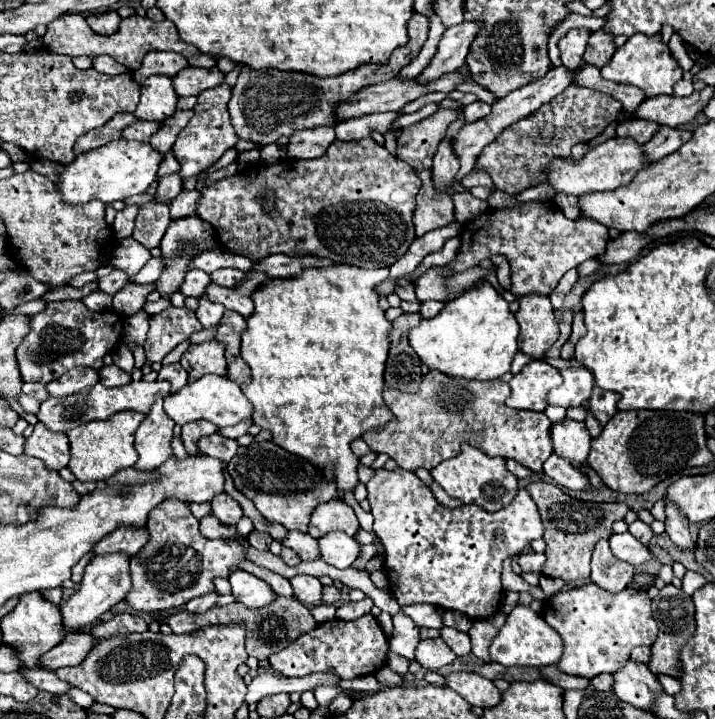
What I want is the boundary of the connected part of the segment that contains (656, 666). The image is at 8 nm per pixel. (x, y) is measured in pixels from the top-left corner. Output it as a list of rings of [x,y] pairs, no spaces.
[[[666,585],[664,589],[660,589],[658,597],[652,601],[652,609],[654,609],[654,619],[658,623],[660,633],[656,643],[652,645],[652,659],[648,667],[652,669],[654,675],[678,677],[678,673],[682,673],[682,669],[678,669],[678,653],[682,651],[682,647],[688,643],[688,639],[694,635],[694,629],[696,629],[694,603],[690,597],[684,597],[682,589],[676,589],[674,585]]]

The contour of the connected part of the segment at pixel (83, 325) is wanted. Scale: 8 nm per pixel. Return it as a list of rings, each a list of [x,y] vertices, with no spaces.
[[[66,299],[48,303],[42,313],[36,313],[30,321],[30,333],[18,347],[18,367],[22,381],[38,381],[42,385],[58,379],[72,367],[100,369],[104,365],[104,355],[120,341],[122,321],[118,313],[90,311],[82,301]]]

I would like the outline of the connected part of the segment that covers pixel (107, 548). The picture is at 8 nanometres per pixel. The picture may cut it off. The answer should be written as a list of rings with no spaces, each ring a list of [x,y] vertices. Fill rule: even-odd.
[[[120,525],[118,529],[114,529],[114,533],[108,533],[102,541],[98,541],[98,545],[94,545],[92,551],[94,555],[124,551],[134,557],[146,543],[148,543],[146,525],[142,525],[142,529],[130,529],[130,525]]]

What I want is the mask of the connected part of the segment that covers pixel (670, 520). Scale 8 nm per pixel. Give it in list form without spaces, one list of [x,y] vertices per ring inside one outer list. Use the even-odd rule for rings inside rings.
[[[664,497],[662,501],[664,501],[664,511],[666,511],[666,533],[670,535],[670,541],[674,545],[678,545],[680,549],[694,551],[696,543],[690,537],[688,521],[684,519],[684,515],[680,513],[680,509],[668,497]]]

